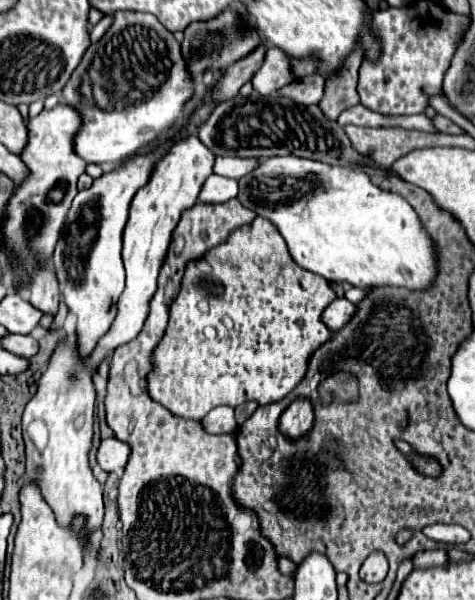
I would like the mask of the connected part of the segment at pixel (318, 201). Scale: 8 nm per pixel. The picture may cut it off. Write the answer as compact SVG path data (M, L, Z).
M278 156L260 160L260 164L250 174L242 176L238 184L238 200L242 206L268 218L278 228L286 240L290 256L300 268L320 274L326 280L348 282L362 290L370 286L404 286L410 290L422 290L430 288L430 282L434 282L436 248L420 226L418 214L402 196L374 186L366 172L330 166L308 158Z

